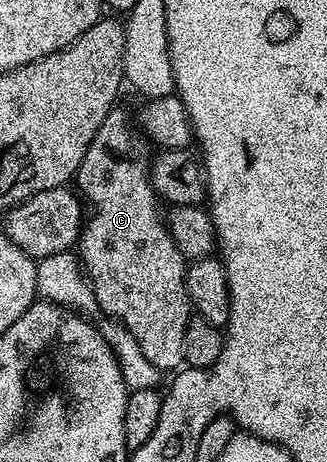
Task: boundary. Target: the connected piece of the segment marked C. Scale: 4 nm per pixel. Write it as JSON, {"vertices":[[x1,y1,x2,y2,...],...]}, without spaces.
{"vertices":[[121,106,103,118,103,126,95,134,87,154,75,177,75,188,82,201,94,204,97,209,84,221,79,239,79,259,83,271,93,288,93,297,97,299,97,308,105,311,106,317,118,320,139,342,143,355,158,370,173,368,177,370,185,364,183,354,183,334,191,319,191,309,185,289,185,270,187,259,169,233,163,212,157,209,159,197,149,178,151,167,151,144,148,139,129,121]]}

